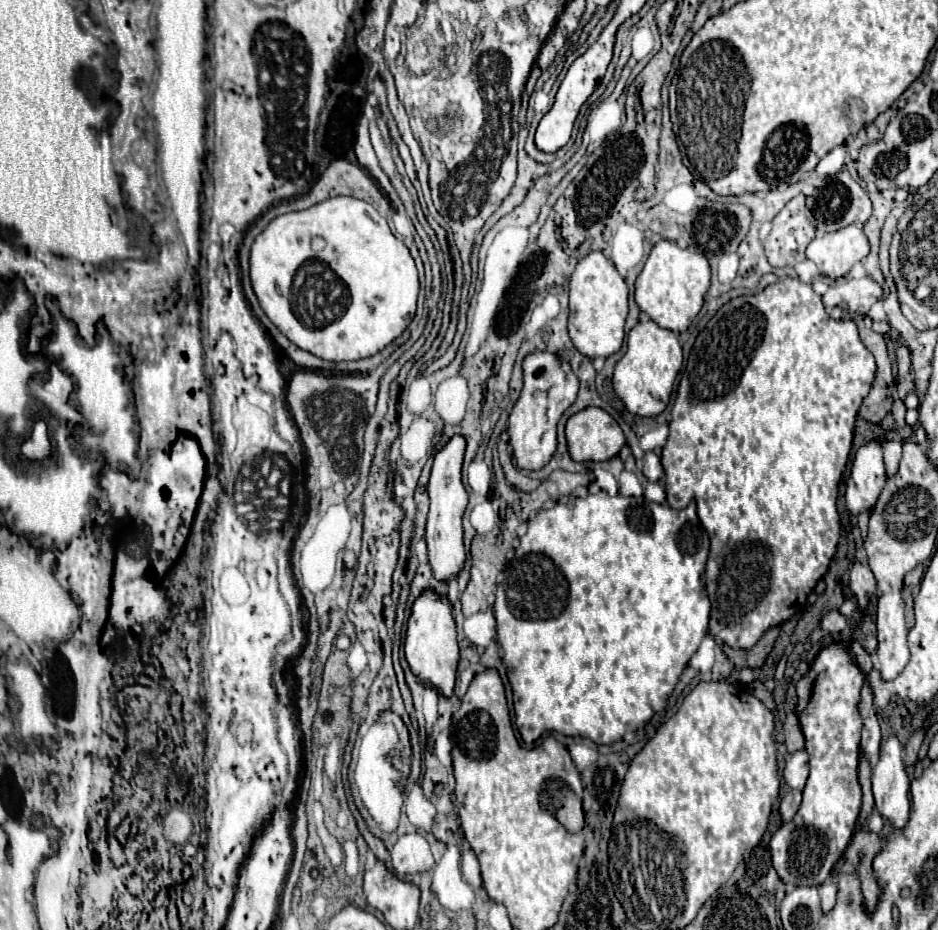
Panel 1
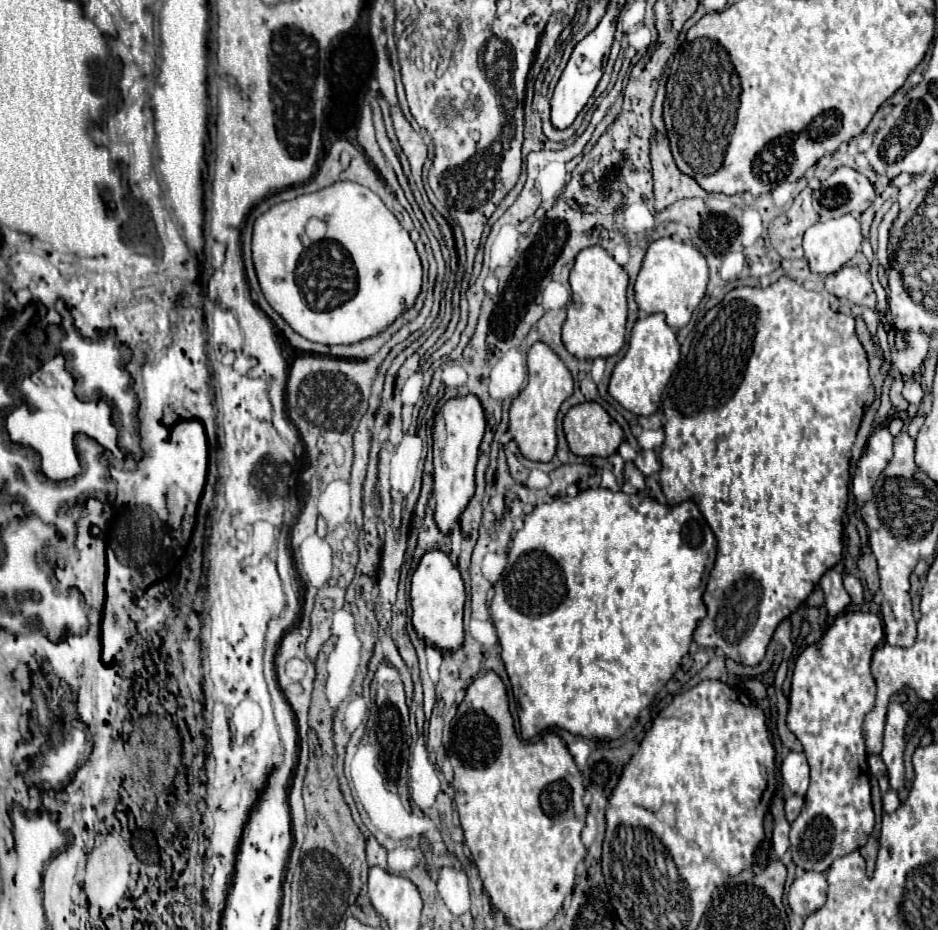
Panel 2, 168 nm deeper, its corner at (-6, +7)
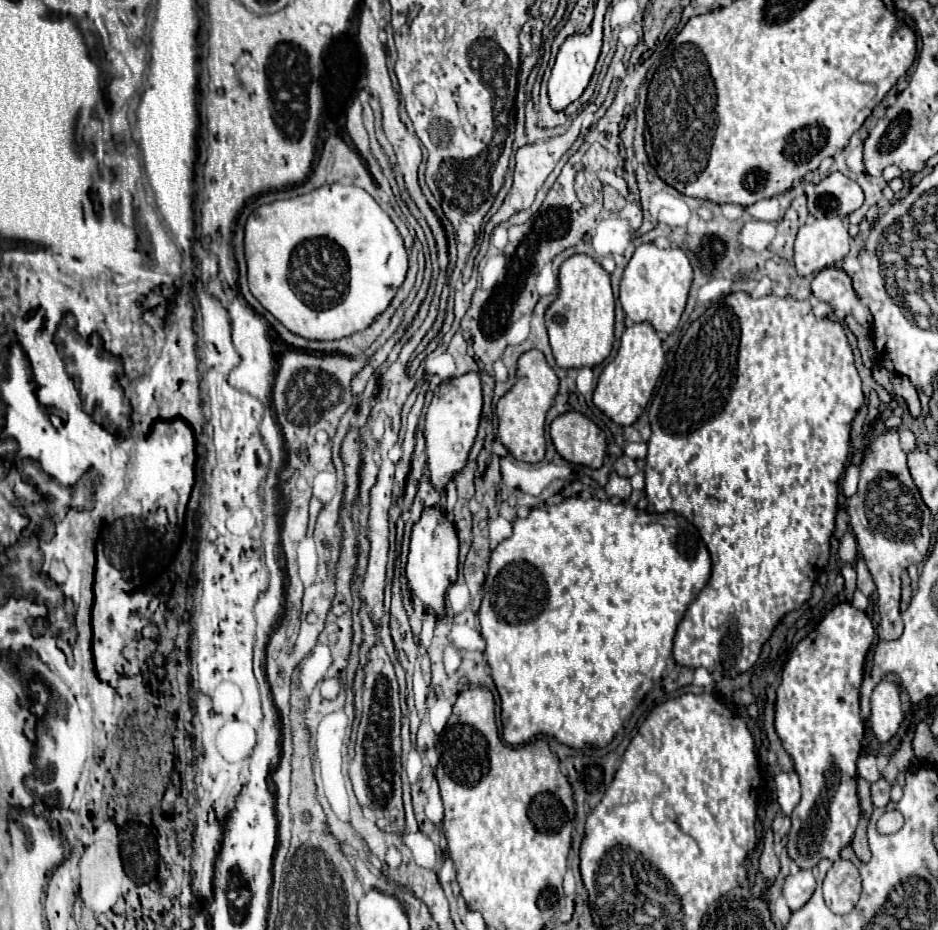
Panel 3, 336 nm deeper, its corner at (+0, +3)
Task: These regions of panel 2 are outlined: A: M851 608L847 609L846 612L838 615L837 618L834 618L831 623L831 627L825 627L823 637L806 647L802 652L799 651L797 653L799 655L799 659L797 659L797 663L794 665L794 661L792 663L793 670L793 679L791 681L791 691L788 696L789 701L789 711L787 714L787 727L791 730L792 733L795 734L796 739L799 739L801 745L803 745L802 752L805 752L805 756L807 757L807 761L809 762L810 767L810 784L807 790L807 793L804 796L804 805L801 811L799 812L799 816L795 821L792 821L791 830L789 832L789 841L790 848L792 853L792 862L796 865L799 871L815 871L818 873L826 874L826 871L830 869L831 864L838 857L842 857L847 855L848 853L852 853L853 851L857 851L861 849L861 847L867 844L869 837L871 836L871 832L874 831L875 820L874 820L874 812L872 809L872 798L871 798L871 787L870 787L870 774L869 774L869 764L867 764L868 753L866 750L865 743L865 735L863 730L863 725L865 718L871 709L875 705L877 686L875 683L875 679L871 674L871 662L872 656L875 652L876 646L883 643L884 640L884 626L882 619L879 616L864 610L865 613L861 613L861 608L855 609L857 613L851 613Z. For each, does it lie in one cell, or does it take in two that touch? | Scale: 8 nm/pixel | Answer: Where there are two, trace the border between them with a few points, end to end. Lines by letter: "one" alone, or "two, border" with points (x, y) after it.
A: one

